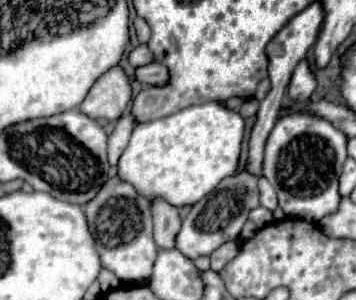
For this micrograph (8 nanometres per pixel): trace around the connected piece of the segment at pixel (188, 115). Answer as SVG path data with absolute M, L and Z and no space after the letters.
M220 102L188 106L188 108L178 110L176 114L164 116L164 118L140 122L134 128L130 142L118 162L120 178L130 182L138 190L138 194L142 194L148 200L152 200L154 196L162 196L164 200L168 200L174 206L196 204L208 192L212 192L220 184L220 180L224 180L236 172L242 138L244 138L244 118L238 112L228 110Z

